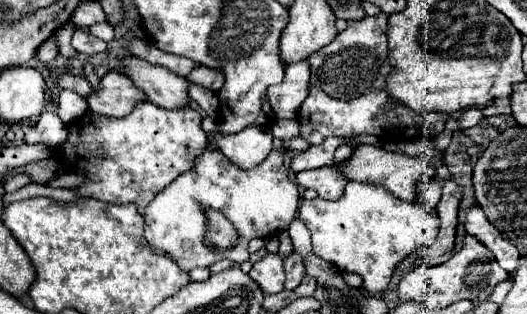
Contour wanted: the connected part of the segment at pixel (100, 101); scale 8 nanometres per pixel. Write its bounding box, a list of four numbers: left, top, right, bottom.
[87,70,147,118]

